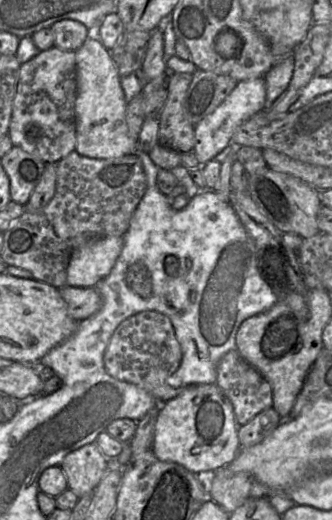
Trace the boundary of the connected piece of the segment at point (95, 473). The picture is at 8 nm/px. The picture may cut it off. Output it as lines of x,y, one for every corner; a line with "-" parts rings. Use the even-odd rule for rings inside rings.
92,443
67,454
60,467
67,478
69,490
81,498
94,491
110,465
97,445

